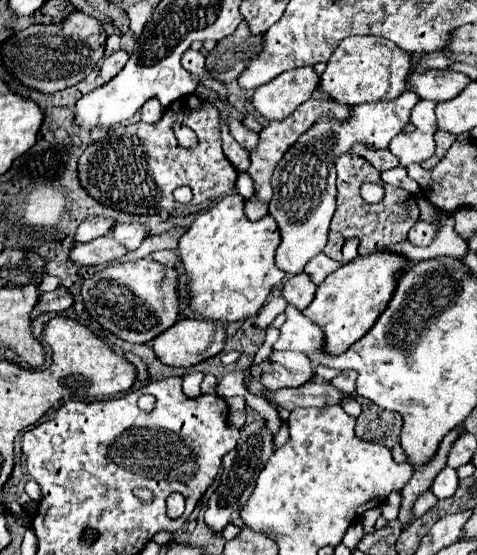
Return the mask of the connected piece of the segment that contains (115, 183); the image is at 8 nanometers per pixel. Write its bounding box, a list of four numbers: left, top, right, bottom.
[78,94,236,214]

